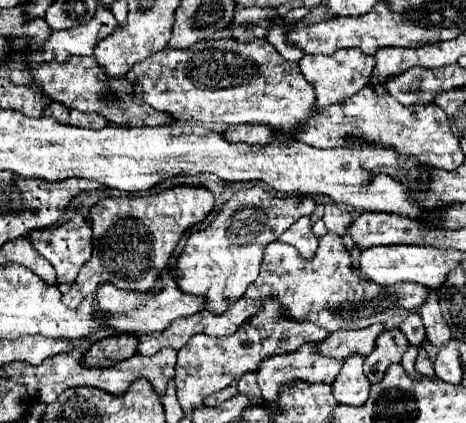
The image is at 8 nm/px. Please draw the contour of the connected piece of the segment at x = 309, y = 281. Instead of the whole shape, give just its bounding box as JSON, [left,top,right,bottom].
[138,233,426,355]

